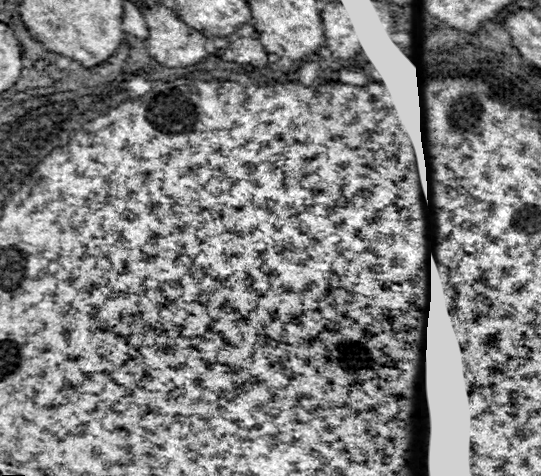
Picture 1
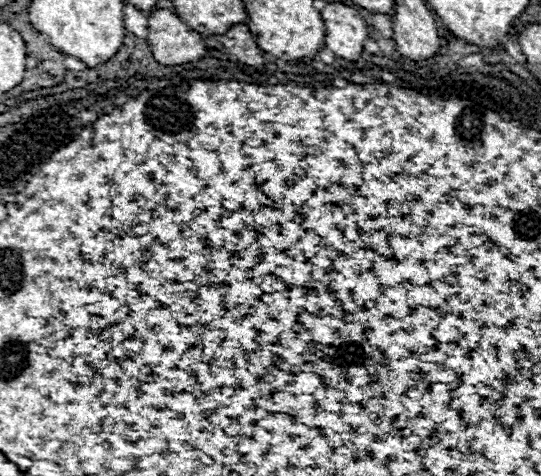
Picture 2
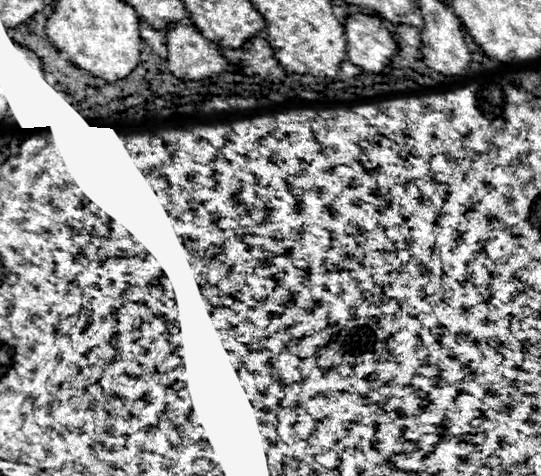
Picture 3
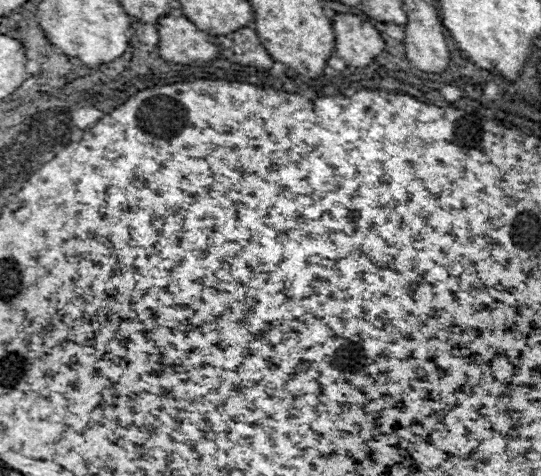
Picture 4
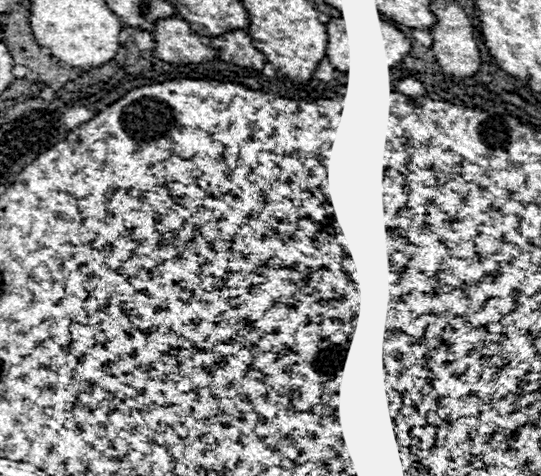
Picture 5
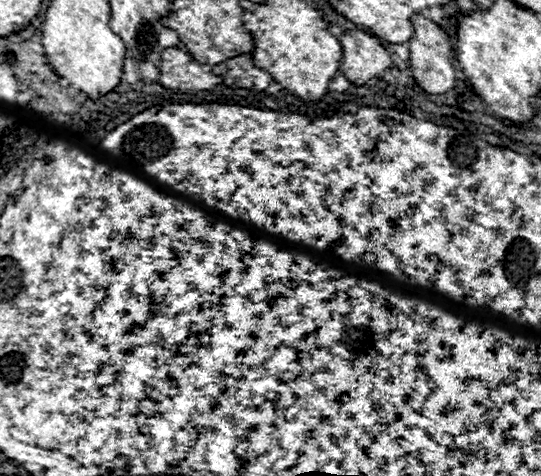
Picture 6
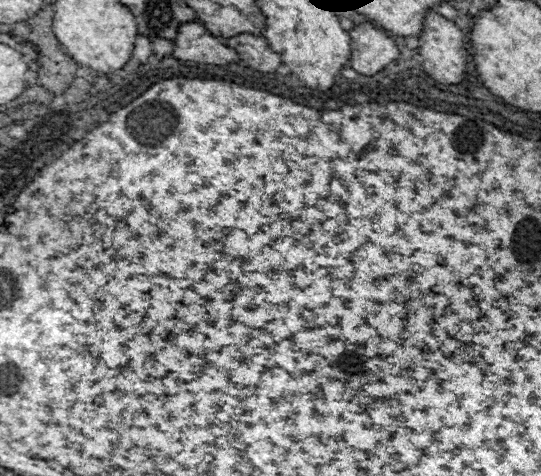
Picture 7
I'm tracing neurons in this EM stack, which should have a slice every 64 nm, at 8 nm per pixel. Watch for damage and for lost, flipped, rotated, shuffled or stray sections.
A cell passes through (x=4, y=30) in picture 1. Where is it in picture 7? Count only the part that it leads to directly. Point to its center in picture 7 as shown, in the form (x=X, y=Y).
(x=0, y=72)

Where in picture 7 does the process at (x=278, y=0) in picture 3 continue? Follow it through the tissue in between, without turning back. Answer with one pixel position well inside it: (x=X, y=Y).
(x=307, y=32)

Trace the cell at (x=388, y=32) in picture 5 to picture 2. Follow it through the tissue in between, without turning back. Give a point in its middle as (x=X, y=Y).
(x=347, y=33)

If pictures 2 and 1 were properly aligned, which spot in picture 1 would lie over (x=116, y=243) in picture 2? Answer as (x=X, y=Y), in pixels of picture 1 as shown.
(x=115, y=245)

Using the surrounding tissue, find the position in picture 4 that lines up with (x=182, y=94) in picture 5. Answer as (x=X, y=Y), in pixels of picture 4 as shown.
(x=191, y=94)

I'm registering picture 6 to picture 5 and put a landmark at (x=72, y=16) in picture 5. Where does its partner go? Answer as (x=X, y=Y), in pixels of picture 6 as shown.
(x=78, y=34)

